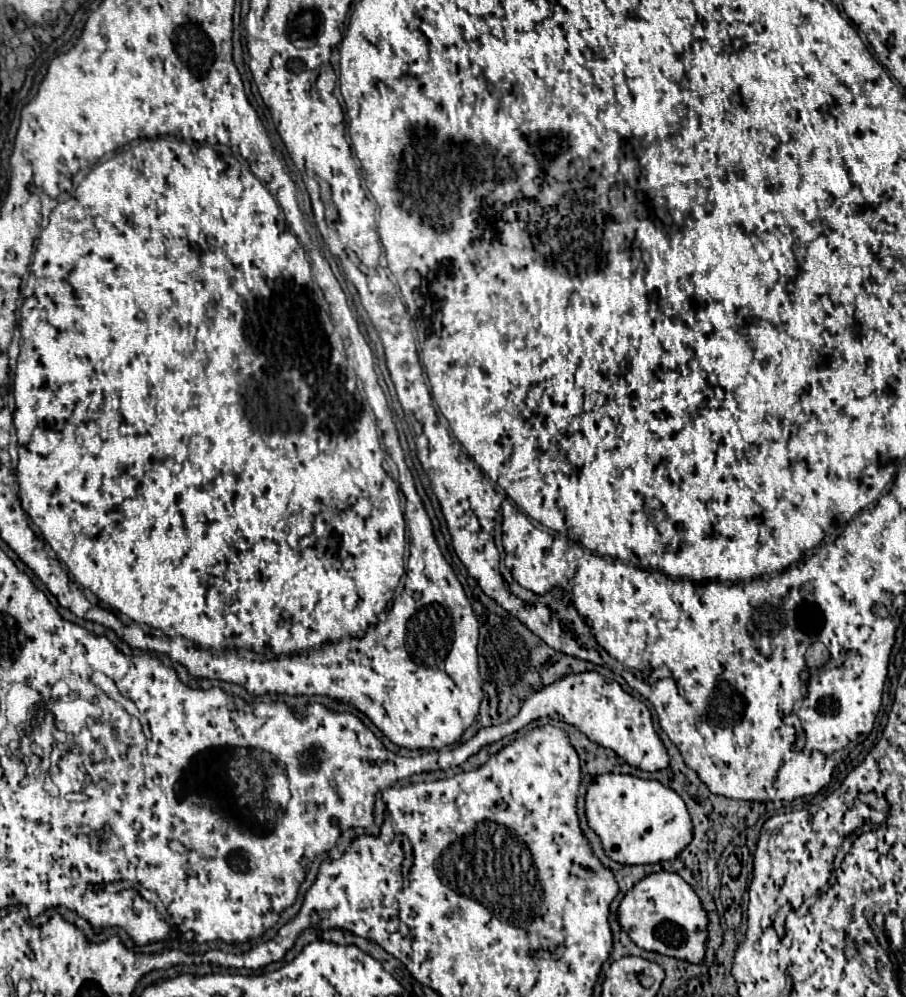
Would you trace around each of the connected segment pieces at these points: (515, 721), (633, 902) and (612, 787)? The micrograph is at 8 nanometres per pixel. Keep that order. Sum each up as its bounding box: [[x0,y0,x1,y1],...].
[[457,670,669,772],[619,872,709,964],[585,774,693,864]]

